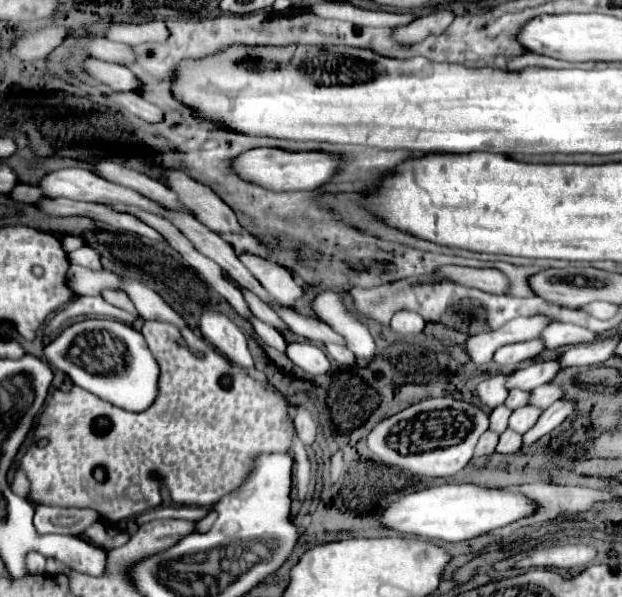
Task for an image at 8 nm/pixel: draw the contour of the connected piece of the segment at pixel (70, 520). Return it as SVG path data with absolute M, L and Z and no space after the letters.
M40 505L34 515L34 527L40 535L58 531L68 535L78 535L88 529L98 519L94 509L66 509L66 507L48 507Z

